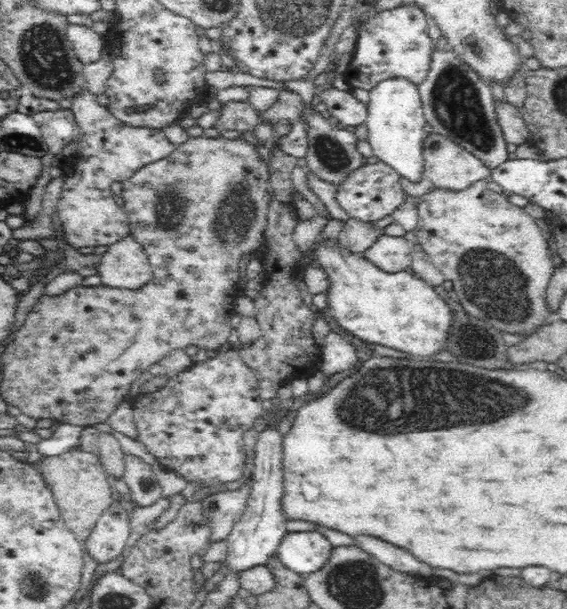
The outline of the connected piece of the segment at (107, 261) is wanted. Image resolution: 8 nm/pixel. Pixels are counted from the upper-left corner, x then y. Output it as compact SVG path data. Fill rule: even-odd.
M131 235L110 245L101 257L101 263L95 265L97 275L101 277L104 286L121 290L143 289L151 281L151 264L144 247L135 241Z

